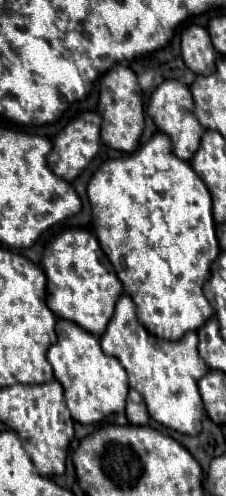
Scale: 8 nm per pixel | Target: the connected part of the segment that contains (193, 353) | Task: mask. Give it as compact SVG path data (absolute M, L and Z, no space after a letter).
M122 295L116 303L108 329L100 339L100 345L106 355L116 357L126 369L130 387L144 397L148 413L154 421L184 435L200 433L204 405L198 393L198 381L208 373L208 365L198 353L198 337L194 331L186 333L180 341L158 339L140 325L134 303L128 295Z

